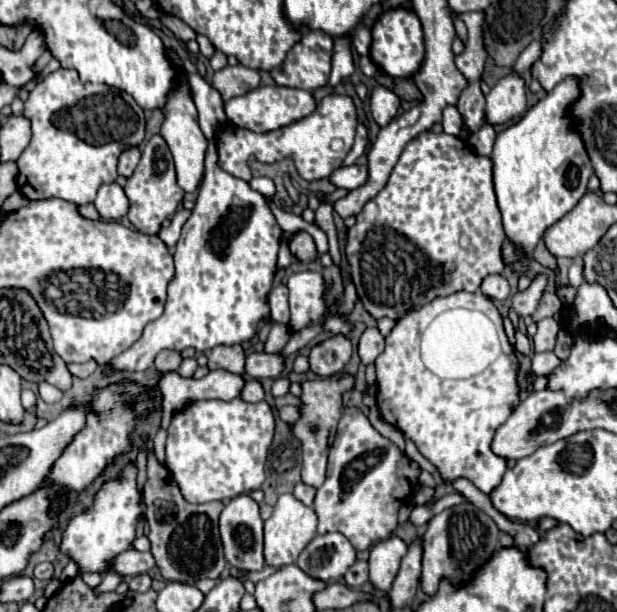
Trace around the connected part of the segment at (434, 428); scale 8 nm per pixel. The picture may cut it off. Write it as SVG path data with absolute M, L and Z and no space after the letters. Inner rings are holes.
M481 291L455 293L451 297L437 297L429 305L407 313L387 335L387 345L375 359L375 373L379 415L399 429L405 439L411 439L447 483L465 477L483 493L491 493L499 485L507 461L491 451L491 441L497 427L519 405L519 359L489 297ZM455 307L481 311L491 323L479 325L479 333L465 333L463 339L457 339L457 367L429 371L423 365L423 331L439 313Z

